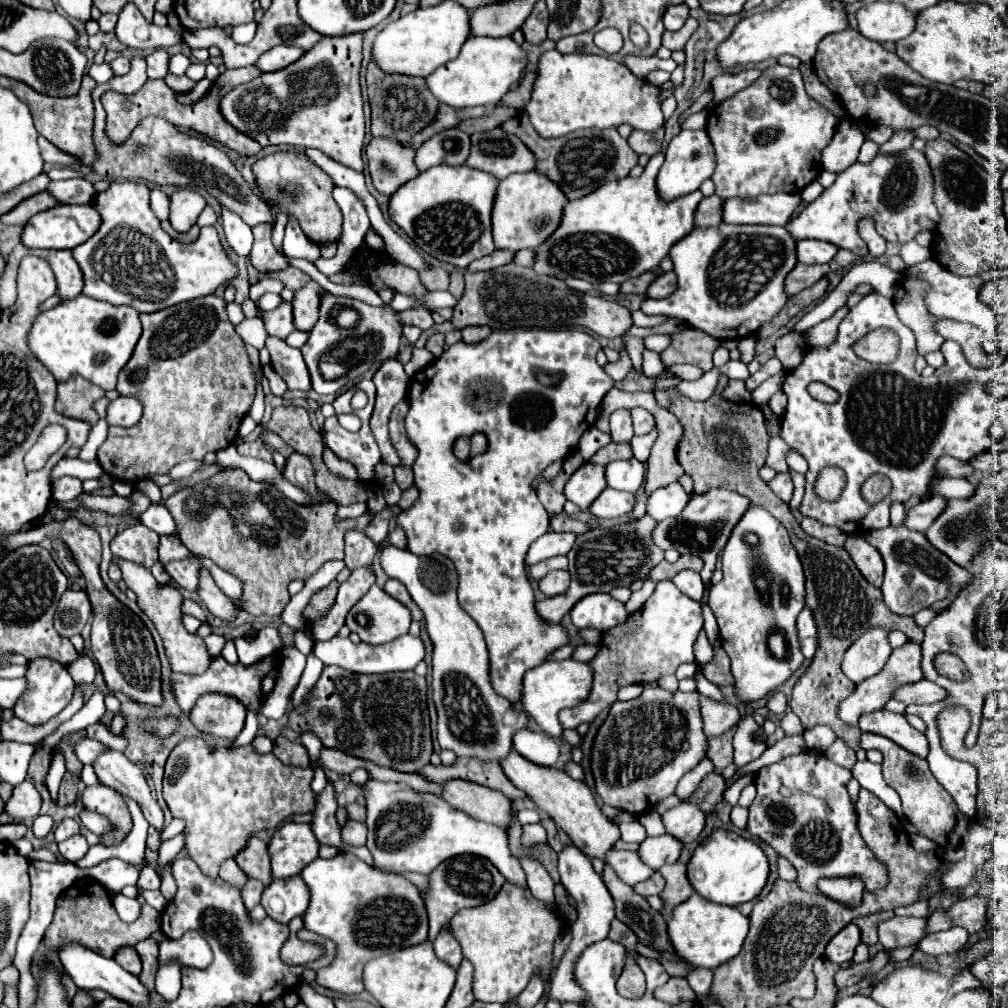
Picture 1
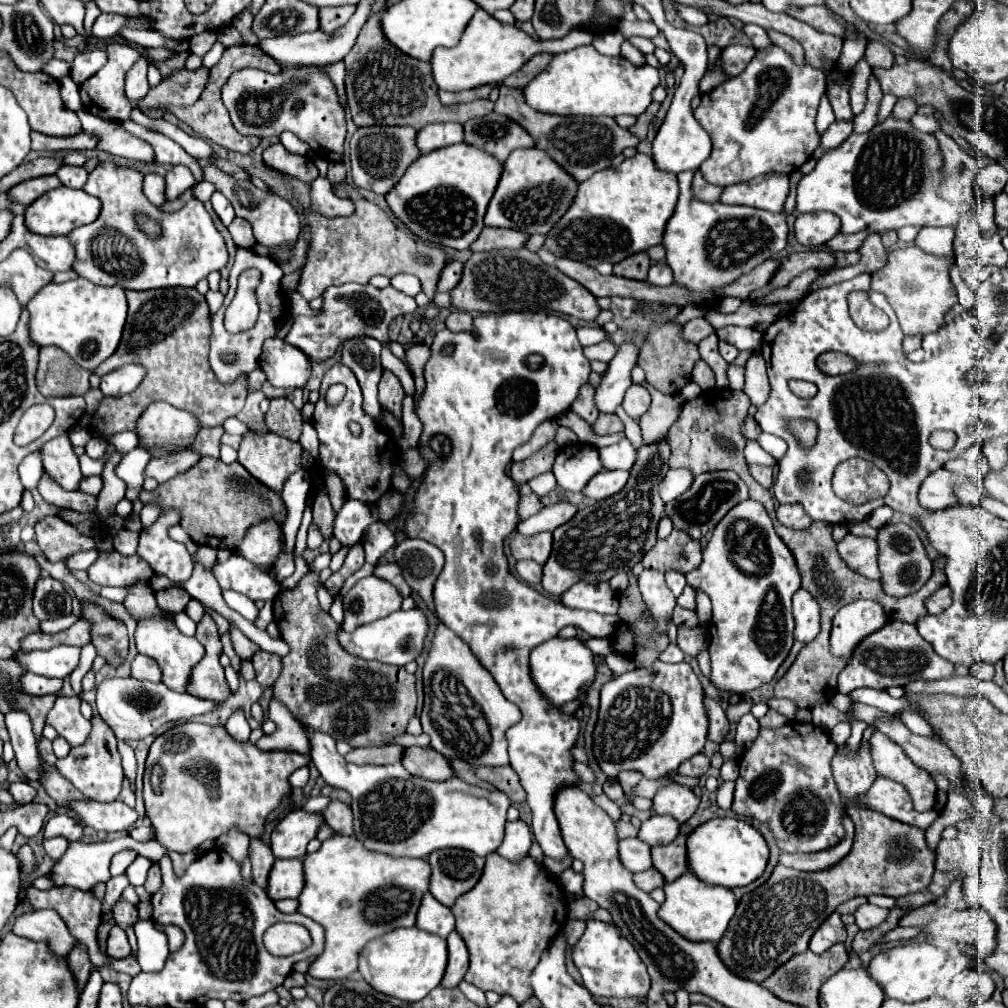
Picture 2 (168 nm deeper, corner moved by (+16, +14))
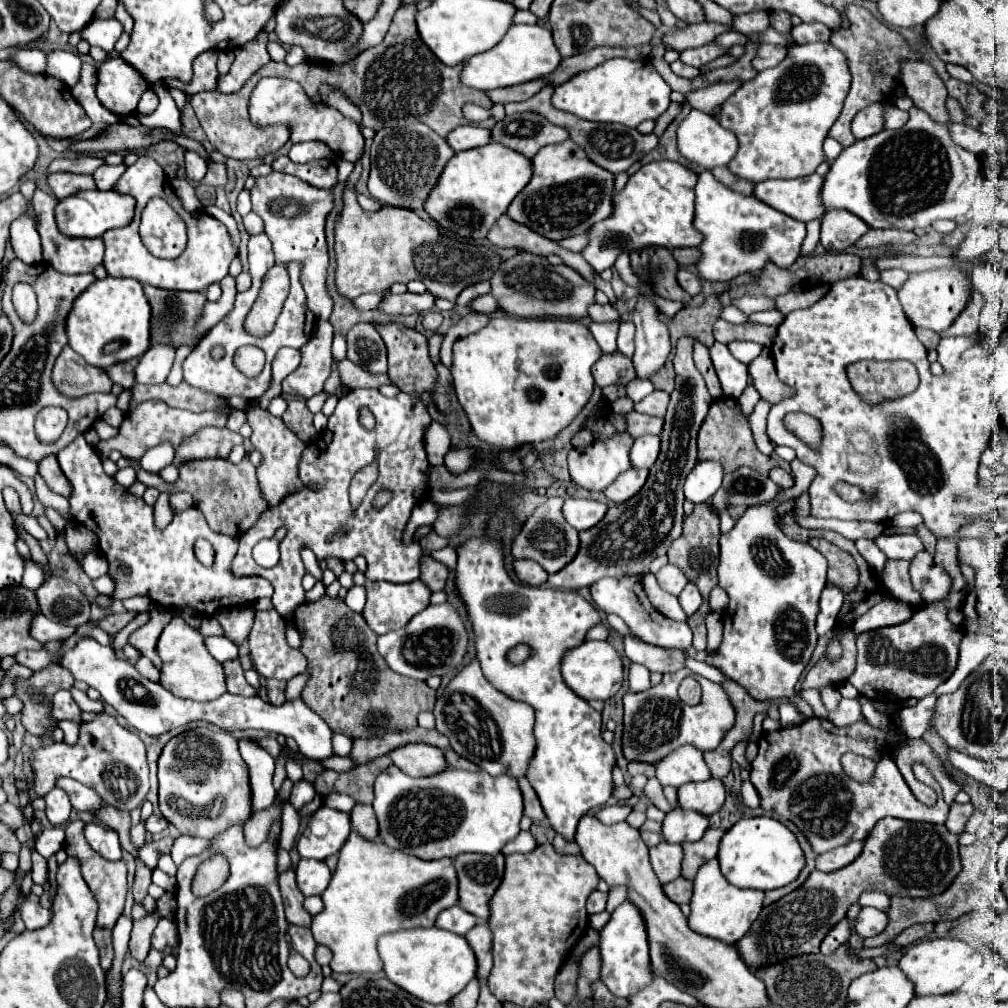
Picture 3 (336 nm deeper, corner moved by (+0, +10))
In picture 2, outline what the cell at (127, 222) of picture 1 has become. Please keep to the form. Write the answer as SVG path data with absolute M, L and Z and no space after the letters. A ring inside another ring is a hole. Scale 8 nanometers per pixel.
M98 163L84 185L84 191L98 197L102 209L96 221L68 233L70 243L76 249L72 269L80 277L104 287L118 285L122 289L148 291L177 286L195 287L212 271L226 267L228 251L224 239L200 201L190 199L176 213L160 213L142 193L142 173L134 167L120 167L114 163ZM138 213L148 215L160 225L160 233L156 237L138 229L134 221Z

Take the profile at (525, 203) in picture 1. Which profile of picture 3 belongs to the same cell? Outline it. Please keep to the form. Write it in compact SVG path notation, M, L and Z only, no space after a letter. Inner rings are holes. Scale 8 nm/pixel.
M566 139L558 145L542 147L534 163L534 175L522 193L510 203L508 217L530 227L538 235L560 241L572 235L586 233L594 223L612 215L612 193L614 193L614 175L600 165L592 163L584 149Z

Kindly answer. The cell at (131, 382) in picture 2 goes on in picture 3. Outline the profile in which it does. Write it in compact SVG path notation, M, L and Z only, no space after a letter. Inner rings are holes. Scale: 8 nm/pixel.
M172 343L152 345L140 359L136 367L136 381L148 385L160 385L166 381L172 363L174 363L176 347Z

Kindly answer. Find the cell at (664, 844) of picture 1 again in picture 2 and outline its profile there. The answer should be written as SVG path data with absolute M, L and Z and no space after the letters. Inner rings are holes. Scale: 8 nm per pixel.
M652 815L646 819L638 831L638 839L650 847L668 845L678 835L678 821L668 815Z

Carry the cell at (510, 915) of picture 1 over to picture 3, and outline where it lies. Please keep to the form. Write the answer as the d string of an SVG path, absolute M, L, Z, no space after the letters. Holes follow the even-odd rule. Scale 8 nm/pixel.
M552 843L538 845L534 851L506 857L506 873L496 897L492 897L490 929L494 933L494 967L488 977L488 987L504 1003L512 1001L522 1007L534 1007L538 1001L555 996L554 982L558 969L568 959L570 949L588 929L586 899L598 887L598 873L584 861L582 855L556 853Z

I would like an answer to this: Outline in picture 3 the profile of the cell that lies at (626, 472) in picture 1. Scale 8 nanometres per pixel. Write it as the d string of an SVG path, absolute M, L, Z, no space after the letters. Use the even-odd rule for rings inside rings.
M644 435L634 441L632 451L630 451L630 459L632 459L634 467L648 467L650 469L656 461L658 453L660 453L660 437Z

